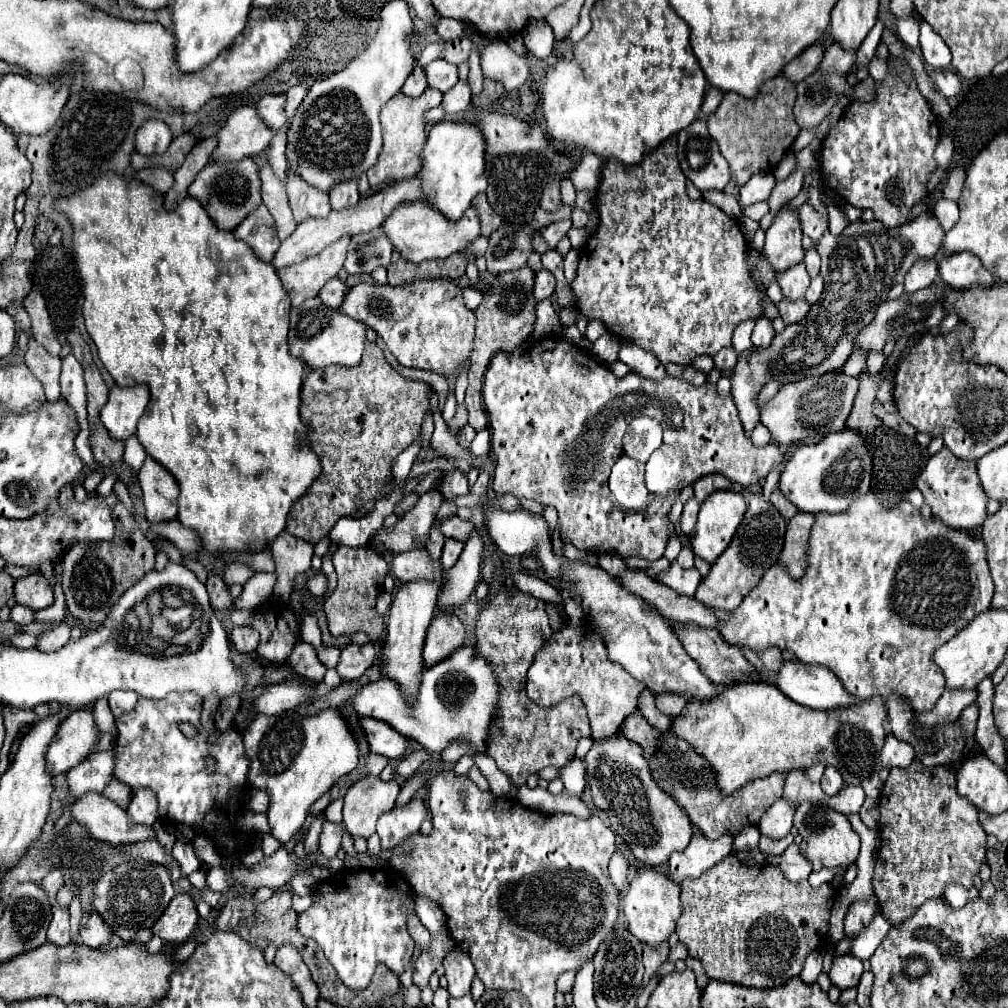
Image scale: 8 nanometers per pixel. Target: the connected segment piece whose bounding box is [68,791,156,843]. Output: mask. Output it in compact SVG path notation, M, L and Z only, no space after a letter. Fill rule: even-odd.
M86 793L68 805L70 821L86 827L96 841L140 843L156 839L156 831L146 825L132 825L126 811L100 793Z

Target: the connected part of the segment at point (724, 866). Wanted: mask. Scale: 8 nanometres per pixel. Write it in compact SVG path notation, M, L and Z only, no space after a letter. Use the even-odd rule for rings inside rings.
M734 855L722 859L710 871L702 873L698 879L684 879L682 887L682 915L676 923L676 933L680 943L704 963L710 979L720 979L728 983L738 983L744 987L780 987L790 977L800 975L804 959L814 951L828 931L828 919L838 891L830 883L814 889L806 883L792 883L780 867L768 865L764 869L750 869L742 865Z

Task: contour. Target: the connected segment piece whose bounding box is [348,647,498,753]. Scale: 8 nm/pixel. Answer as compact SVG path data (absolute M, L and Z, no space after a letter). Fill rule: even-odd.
M462 647L448 659L422 673L420 689L414 703L408 703L402 689L392 679L370 681L348 703L362 715L390 723L402 735L418 741L430 751L444 751L452 741L472 741L478 751L486 749L488 727L494 719L494 701L498 697L496 679L490 663L480 659L474 647Z

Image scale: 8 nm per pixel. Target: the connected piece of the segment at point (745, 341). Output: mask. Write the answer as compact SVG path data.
M748 321L748 323L740 323L734 331L734 337L732 337L732 347L736 353L742 353L742 351L748 351L752 347L752 341L750 341L750 333L752 333L752 327L754 327L754 321Z

